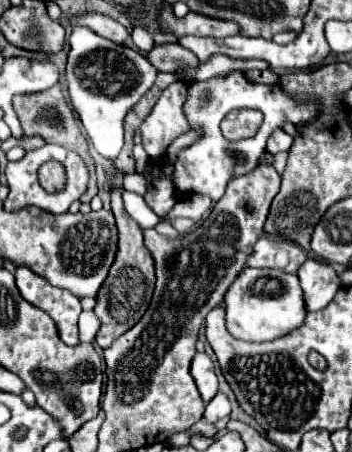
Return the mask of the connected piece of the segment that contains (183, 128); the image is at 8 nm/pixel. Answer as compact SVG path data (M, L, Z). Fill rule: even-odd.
M178 80L170 84L166 90L162 90L152 112L144 118L140 126L142 144L148 156L152 156L152 160L162 158L168 144L176 136L188 132L188 124L182 112L182 104L186 100L186 88L188 84Z

